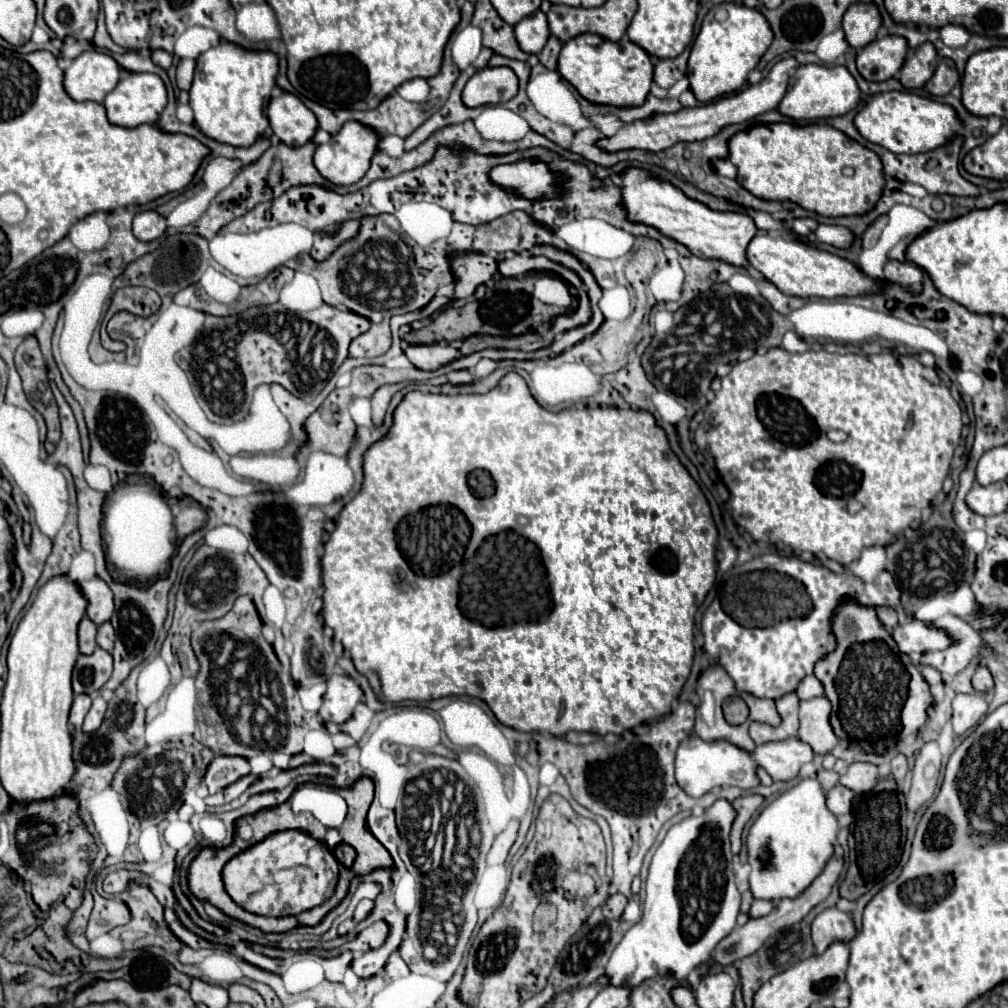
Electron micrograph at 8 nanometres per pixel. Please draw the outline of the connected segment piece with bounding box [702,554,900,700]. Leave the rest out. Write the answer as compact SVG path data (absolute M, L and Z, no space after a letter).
M778 554L734 566L724 574L720 592L702 618L710 664L722 666L738 692L768 700L790 694L804 676L812 674L816 660L836 650L832 616L848 596L862 606L900 608L900 590L886 570L872 582L864 582L858 576L836 574L824 566Z

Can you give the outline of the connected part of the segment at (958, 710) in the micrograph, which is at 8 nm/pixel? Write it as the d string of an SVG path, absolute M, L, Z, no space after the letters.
M976 692L958 694L952 702L952 708L954 708L954 714L952 714L954 736L962 736L980 722L980 718L988 710L988 702L984 694L976 694Z

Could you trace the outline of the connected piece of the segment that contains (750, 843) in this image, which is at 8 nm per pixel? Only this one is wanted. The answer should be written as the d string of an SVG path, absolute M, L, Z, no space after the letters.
M802 780L794 788L780 794L774 802L770 802L754 820L754 824L748 828L746 836L746 860L752 868L750 872L750 892L754 898L764 898L770 902L782 900L782 898L796 898L820 872L824 870L824 864L834 854L834 842L838 836L838 820L826 806L826 792L822 790L818 780Z

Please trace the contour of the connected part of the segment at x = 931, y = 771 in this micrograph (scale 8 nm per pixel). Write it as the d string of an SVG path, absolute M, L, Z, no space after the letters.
M928 742L920 750L920 754L916 758L916 766L912 770L912 788L906 798L910 812L916 812L934 796L938 776L940 776L940 766L942 766L942 762L940 762L938 744Z

